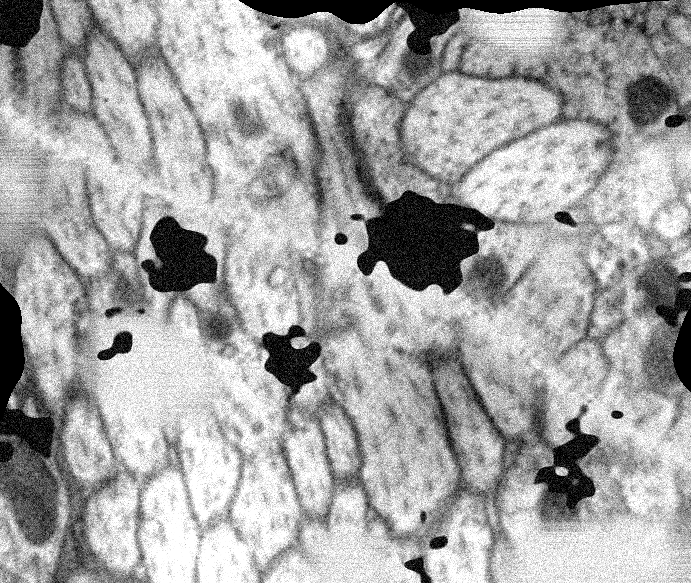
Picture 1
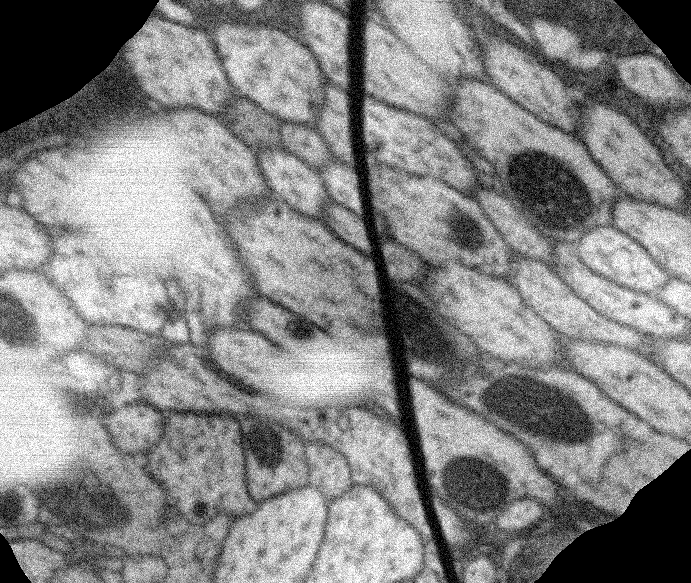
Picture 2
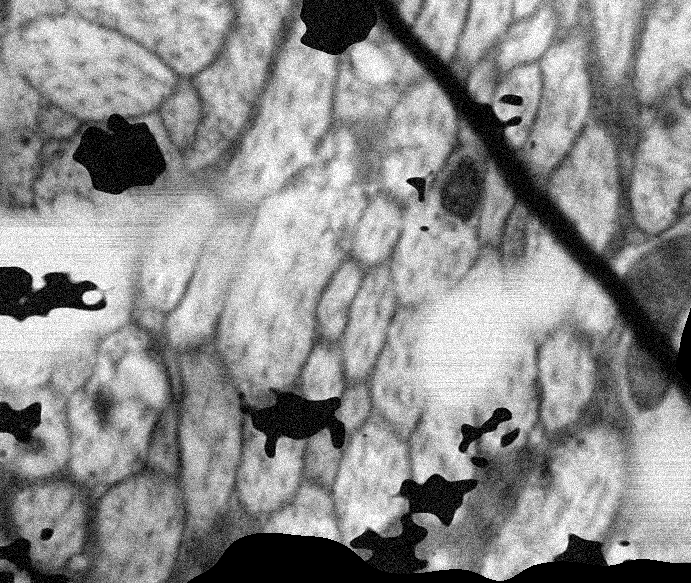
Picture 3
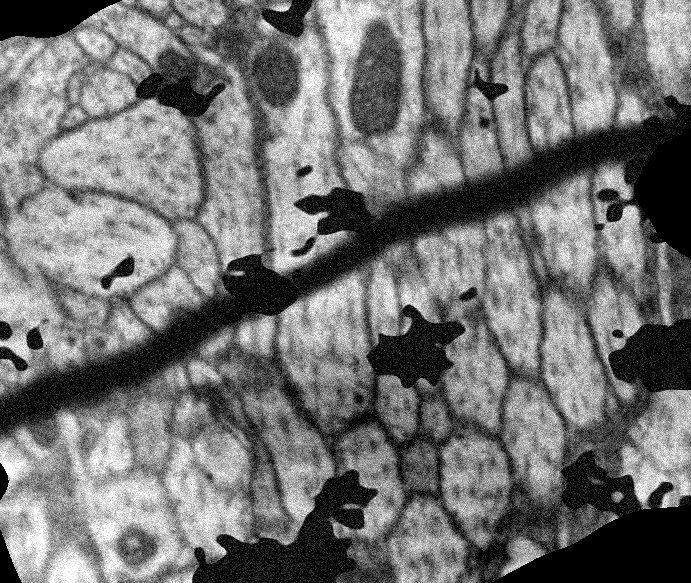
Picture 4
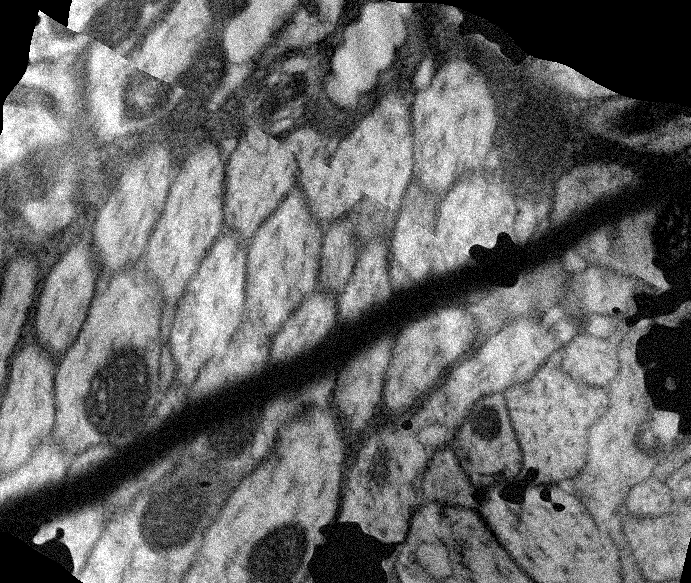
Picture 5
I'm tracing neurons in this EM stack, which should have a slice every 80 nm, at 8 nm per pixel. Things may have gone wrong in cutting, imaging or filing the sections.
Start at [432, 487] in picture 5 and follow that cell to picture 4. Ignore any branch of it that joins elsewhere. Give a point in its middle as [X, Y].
[196, 255]

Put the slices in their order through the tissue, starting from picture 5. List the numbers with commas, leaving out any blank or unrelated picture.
5, 2, 4, 3, 1

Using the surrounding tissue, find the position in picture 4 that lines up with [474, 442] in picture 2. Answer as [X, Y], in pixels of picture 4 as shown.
[315, 101]

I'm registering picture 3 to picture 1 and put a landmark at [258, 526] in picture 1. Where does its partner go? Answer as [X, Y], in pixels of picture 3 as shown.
[410, 408]

